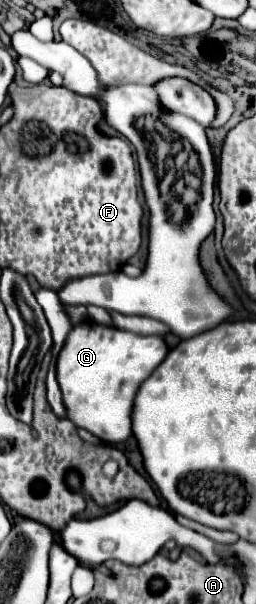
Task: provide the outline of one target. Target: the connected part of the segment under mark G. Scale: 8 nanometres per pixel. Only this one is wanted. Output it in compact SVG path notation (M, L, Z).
M94 321L76 325L58 355L58 383L68 409L68 419L106 443L120 443L132 437L134 397L146 377L164 361L168 347L158 335L136 335Z

